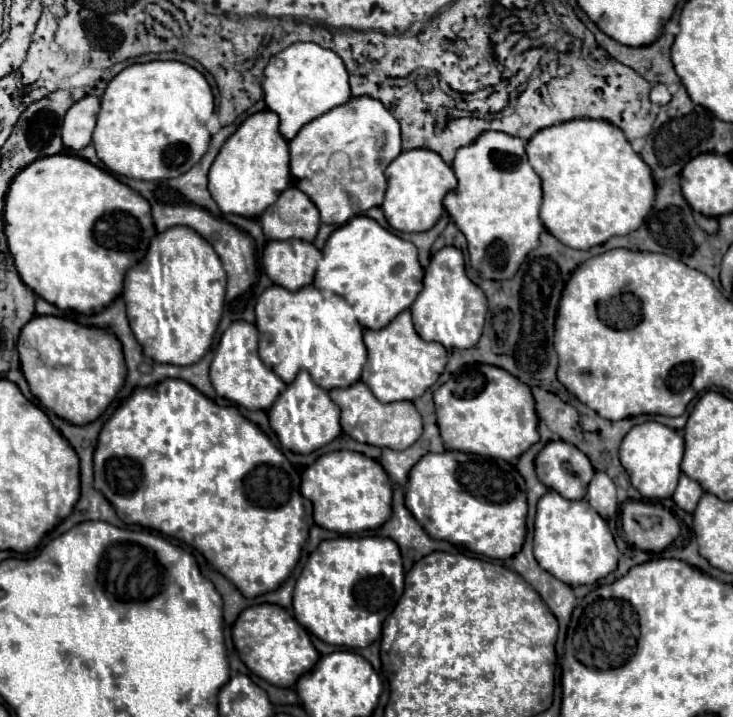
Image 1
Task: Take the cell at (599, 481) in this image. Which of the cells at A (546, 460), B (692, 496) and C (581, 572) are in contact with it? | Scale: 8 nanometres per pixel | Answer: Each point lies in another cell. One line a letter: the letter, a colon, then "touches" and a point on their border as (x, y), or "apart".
A: touches (588, 484)
B: apart
C: touches (595, 509)

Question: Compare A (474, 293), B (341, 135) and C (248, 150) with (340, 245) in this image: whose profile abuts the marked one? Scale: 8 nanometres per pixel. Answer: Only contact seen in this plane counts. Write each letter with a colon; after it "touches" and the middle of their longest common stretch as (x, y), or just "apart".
A: touches (420, 290)
B: touches (350, 218)
C: apart

